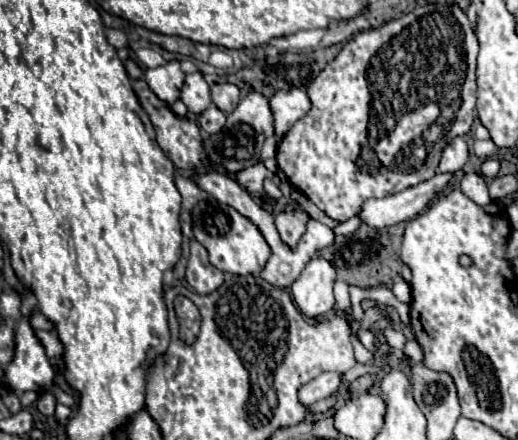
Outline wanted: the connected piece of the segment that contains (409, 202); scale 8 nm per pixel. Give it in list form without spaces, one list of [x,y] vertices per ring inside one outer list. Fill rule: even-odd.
[[[437,173],[427,181],[421,181],[401,193],[383,197],[383,199],[369,199],[363,205],[359,217],[369,227],[389,227],[403,221],[411,221],[417,217],[431,199],[439,191],[443,191],[453,179],[453,173]]]

